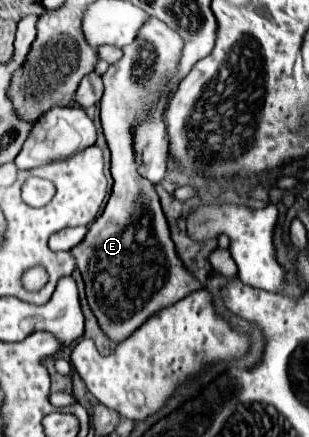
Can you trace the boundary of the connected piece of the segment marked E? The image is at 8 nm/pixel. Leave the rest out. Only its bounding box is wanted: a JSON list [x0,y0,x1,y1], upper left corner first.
[72,16,202,342]

